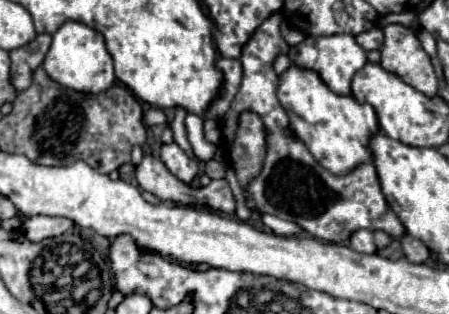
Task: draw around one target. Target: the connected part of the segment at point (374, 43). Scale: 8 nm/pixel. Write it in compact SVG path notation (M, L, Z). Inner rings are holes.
M374 27L370 31L364 31L360 35L356 35L356 41L360 43L360 47L364 47L366 51L372 51L372 49L380 49L382 47L382 41L384 41L384 33L380 27Z

